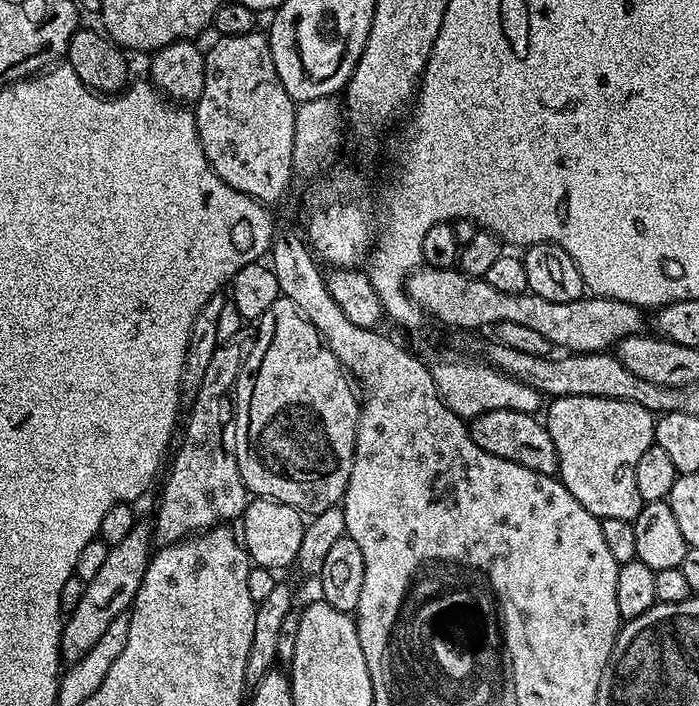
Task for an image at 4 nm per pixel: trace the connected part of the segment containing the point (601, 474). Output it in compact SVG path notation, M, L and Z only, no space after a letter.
M558 396L551 401L546 415L548 433L554 438L554 450L558 450L558 478L590 510L590 514L606 518L622 518L635 521L644 509L646 501L638 494L634 469L642 454L654 442L654 416L638 402L614 398L582 398L581 396Z

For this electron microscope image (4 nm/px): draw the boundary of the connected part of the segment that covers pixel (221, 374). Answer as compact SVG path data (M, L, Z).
M241 330L234 338L219 341L211 361L207 364L206 374L197 390L196 397L187 409L188 421L183 421L182 435L175 445L176 457L172 460L172 469L164 480L164 489L160 492L160 505L156 508L154 519L154 540L157 545L177 544L193 534L199 534L207 529L232 522L235 518L243 517L244 507L248 505L250 493L242 482L242 474L236 461L236 422L234 419L234 389L236 379L242 370L245 358L254 347L254 340L247 336L247 331Z

